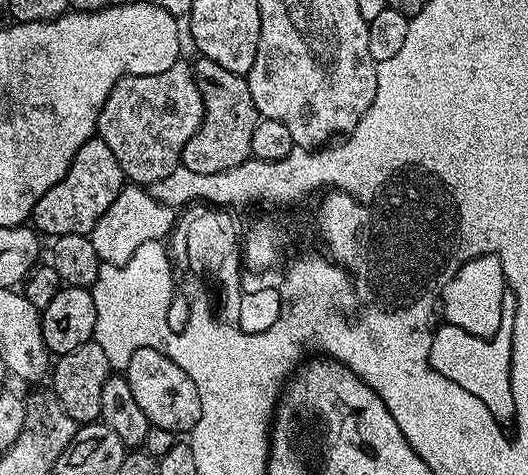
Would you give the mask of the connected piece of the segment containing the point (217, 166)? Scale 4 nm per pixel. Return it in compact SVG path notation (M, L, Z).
M206 58L196 61L193 71L203 99L203 121L199 132L189 138L181 164L193 170L193 174L221 174L252 159L253 130L257 130L261 117L253 102L253 94L249 94L246 76L233 74L225 70L225 66L217 66L217 62Z

